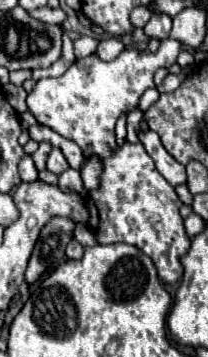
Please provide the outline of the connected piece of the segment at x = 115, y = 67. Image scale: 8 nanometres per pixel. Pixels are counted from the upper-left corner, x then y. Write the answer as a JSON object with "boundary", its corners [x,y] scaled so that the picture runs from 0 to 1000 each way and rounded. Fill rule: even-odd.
{"boundary":[[[784,109],[774,132],[745,148],[697,148],[659,137],[601,137],[563,165],[534,176],[486,171],[466,154],[428,154],[399,165],[370,165],[293,216],[274,221],[197,221],[178,227],[159,261],[130,272],[130,300],[168,322],[168,333],[197,350],[245,356],[284,378],[361,395],[389,417],[399,434],[428,440],[476,440],[476,457],[495,468],[486,485],[486,524],[428,535],[428,552],[409,557],[418,585],[428,585],[428,636],[457,653],[457,669],[476,686],[524,686],[524,681],[620,681],[716,714],[755,748],[755,770],[784,793],[851,793],[861,776],[880,770],[880,748],[861,748],[861,714],[899,703],[899,681],[918,669],[889,653],[880,636],[880,608],[861,602],[870,557],[851,552],[841,529],[784,501],[784,490],[745,473],[736,445],[707,434],[697,412],[678,401],[591,401],[563,406],[553,395],[553,345],[591,317],[620,317],[659,305],[678,266],[697,249],[745,244],[736,210],[764,188],[822,188],[851,171],[851,154],[870,143],[870,120],[841,109]]]}

